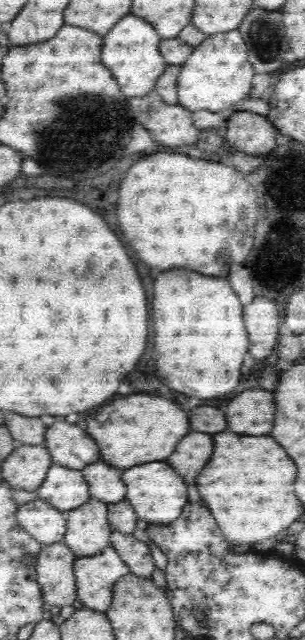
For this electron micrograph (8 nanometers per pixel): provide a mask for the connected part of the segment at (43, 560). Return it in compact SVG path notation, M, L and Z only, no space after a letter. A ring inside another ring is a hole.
M64 543L45 546L36 562L37 581L41 595L52 606L72 605L77 600L74 563L77 555Z

